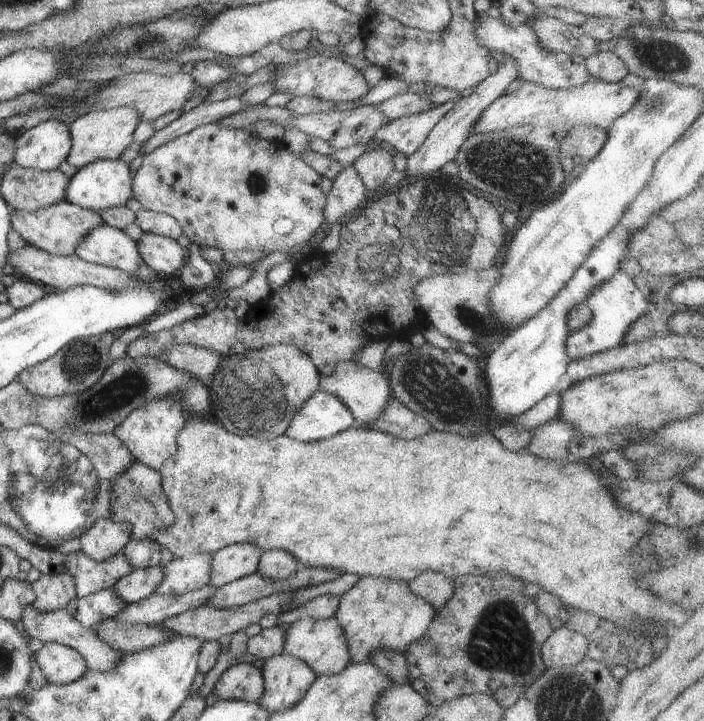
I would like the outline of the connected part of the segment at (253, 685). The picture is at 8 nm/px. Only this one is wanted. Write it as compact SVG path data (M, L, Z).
M252 663L230 664L213 689L218 699L258 702L265 689L263 672Z

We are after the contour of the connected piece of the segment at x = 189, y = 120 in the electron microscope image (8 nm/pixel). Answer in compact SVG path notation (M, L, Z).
M240 97L228 98L228 100L225 101L217 101L208 106L203 102L203 104L200 104L193 110L182 113L180 118L173 120L164 128L158 128L152 137L140 144L140 155L145 157L150 151L155 151L159 146L162 146L172 139L178 138L180 135L185 135L199 126L208 123L216 123L222 117L244 110L246 107L253 106L242 102Z

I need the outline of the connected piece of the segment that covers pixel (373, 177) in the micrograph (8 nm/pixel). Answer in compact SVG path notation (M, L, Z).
M376 145L372 150L360 155L352 165L358 171L368 190L376 190L386 185L386 178L394 170L394 158L389 150Z

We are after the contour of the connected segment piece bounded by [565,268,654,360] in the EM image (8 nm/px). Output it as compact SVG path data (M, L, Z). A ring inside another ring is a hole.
M620 268L610 279L595 286L585 303L593 315L582 328L569 332L565 351L570 360L610 350L614 346L624 343L623 336L626 334L627 328L649 309L654 300L638 289L632 278Z

